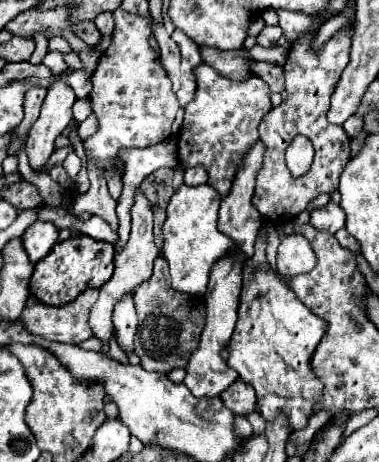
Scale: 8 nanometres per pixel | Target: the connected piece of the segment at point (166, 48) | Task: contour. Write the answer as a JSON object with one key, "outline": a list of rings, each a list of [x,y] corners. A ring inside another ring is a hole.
{"outline":[[[156,27],[154,33],[156,33],[154,37],[160,45],[162,65],[172,81],[172,91],[176,93],[180,89],[180,51],[178,51],[178,45],[174,41],[170,41],[170,35],[166,33],[164,27]]]}

